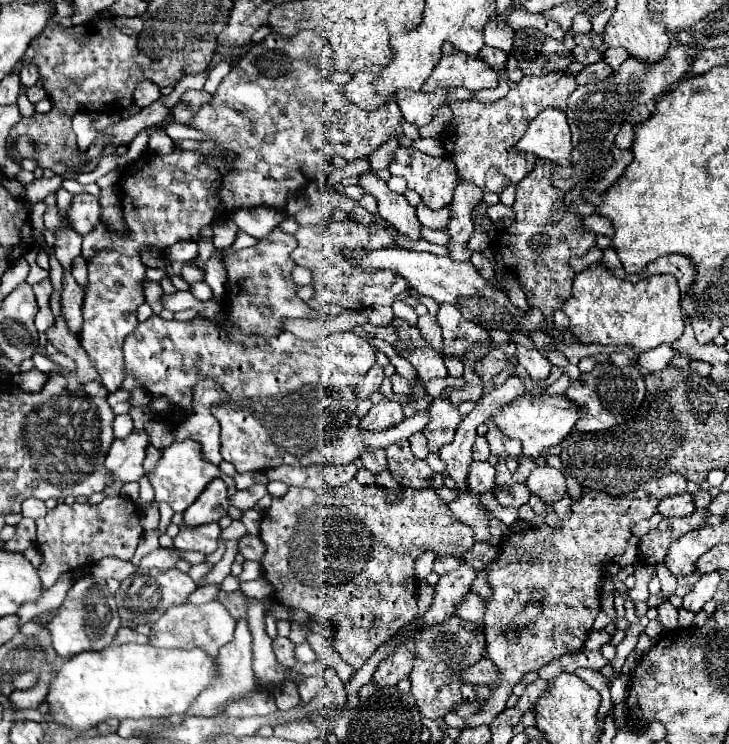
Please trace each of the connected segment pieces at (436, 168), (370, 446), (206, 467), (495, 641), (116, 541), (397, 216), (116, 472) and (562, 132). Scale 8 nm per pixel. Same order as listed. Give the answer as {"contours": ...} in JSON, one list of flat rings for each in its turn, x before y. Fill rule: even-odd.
{"contours":[[[398,146,396,154,392,156,390,160,390,166,388,166,390,174,392,176,402,176,406,178,408,182,408,188,416,190,422,198,422,204,426,204,428,208,432,210,440,210,444,206,448,206,452,202,452,192,458,184,458,174,456,174,456,166,452,166,452,160,450,158,444,158,444,156,428,156,416,148,404,148,404,146]],[[152,314,148,320,140,322,136,330,132,330,132,334,128,334,128,338,124,340,124,358,126,376,138,380,138,384,150,396,168,398,174,410,178,408,184,418,192,416,192,390,200,380,212,378,226,390,228,400,212,406,212,414,222,428,220,454,224,460,234,464,238,474,264,472,282,464,350,464,364,452,386,448,398,440,422,432,428,422,428,410,424,410,400,422,396,428,388,428,384,432,364,432,358,428,358,418,354,416,354,410,358,406,354,398,354,386,370,370,370,366,376,364,376,356,370,344,354,332,338,332,314,342,300,340,290,332,280,332,272,338,248,336,244,342,236,342,208,318,178,322]],[[192,440,174,442,172,446,168,446,162,452,162,458,158,460,156,468,152,472,146,472,146,476,150,478,150,484,152,484,154,492,156,492,156,500,158,502,168,502,174,512,184,512,190,504,194,504,194,500,200,496,200,492,214,478,222,478,226,484,235,485,234,480,226,476,226,474,222,474,218,466,214,466,210,462,204,462,204,458,200,454,200,444,192,442]],[[664,474,654,482,646,482,644,486,622,494,622,496,610,496,606,492,596,492,596,490,586,490,580,500,572,502,572,514,568,520,562,520,562,528,552,530,550,526,542,524,540,528,532,528,524,534,512,534,506,536,500,542,500,556,486,566,488,582,492,584,494,596,486,602,486,620,484,620,484,634,486,634,486,658,494,662,494,666,500,672,500,680,492,688,490,698,480,706,480,710,466,720,466,726,480,726,480,724,490,724,504,708,506,700,512,694,512,688,520,682,520,678,530,672,530,670,540,670,544,664,564,656,564,654,574,654,580,652,588,634,592,632,592,624,600,612,600,580,602,580,602,562,618,556,624,552,626,542,630,538,630,526,634,522,640,522,644,518,650,518,656,514,656,508,662,498,682,494,686,490,686,478,680,474],[534,586,542,586,544,590,544,606,542,614,536,620,536,624,530,624,528,628,518,632,518,642,508,644,504,632,512,628,512,618,522,612,524,604,530,600,530,594]],[[106,498,98,506,88,504,58,504,54,510,40,520,38,526,38,550,42,554,42,564,38,568,44,590,56,584,60,574,72,572,80,566,90,566,106,556,116,556,120,560,130,560,142,538,140,516,132,500,128,498]],[[364,172,358,176,358,184,366,194,372,194,378,202,378,214,398,232,408,234,412,240,420,240,420,222,416,220,414,206,406,202,402,194,392,192,384,180,380,180,374,172]],[[146,432,128,434,126,438,112,442,104,466,114,482,126,484,126,482,140,480,144,476,142,462,146,456,144,452,146,446,148,446]],[[556,108,542,110,530,122,516,148,522,152,532,152,538,158,546,158,554,164,568,166,572,140,566,114]]]}

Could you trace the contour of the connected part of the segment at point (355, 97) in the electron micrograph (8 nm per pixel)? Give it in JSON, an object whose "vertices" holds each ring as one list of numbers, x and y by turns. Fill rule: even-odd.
{"vertices":[[370,66,368,70,360,70,352,76,352,80,348,84,344,84,344,96,356,104,358,108,366,108,366,110,374,110,378,106,382,106,386,100,390,100,388,96,380,96,372,90,372,82,378,78,380,74,380,66]]}

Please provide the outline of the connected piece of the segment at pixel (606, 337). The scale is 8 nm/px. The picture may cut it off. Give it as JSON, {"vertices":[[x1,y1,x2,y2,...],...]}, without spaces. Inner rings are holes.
{"vertices":[[600,264,590,266,576,274,572,296,566,300,562,310,570,318,570,330,580,344,632,346,632,350,638,354,660,344,674,342,684,330,680,290,676,278,670,274,648,276,646,280,632,284,614,278]]}

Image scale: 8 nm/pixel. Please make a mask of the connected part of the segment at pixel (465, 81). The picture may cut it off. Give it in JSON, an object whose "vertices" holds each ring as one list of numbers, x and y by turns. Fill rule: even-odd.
{"vertices":[[448,42,442,44,442,58,434,66,430,78,424,82,422,90,432,92,436,88,468,88,484,90,498,86,498,74,482,60,472,58]]}

